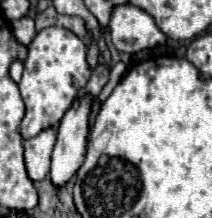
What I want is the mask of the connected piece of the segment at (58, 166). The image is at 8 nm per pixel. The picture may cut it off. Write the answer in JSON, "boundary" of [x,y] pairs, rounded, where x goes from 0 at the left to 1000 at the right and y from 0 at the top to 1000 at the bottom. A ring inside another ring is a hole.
{"boundary":[[[420,431],[392,440],[288,541],[278,606],[269,606],[269,661],[241,716],[241,789],[231,789],[241,844],[259,862],[307,853],[354,807],[354,789],[382,771],[410,716],[420,514],[429,514],[420,459],[429,459]]]}

